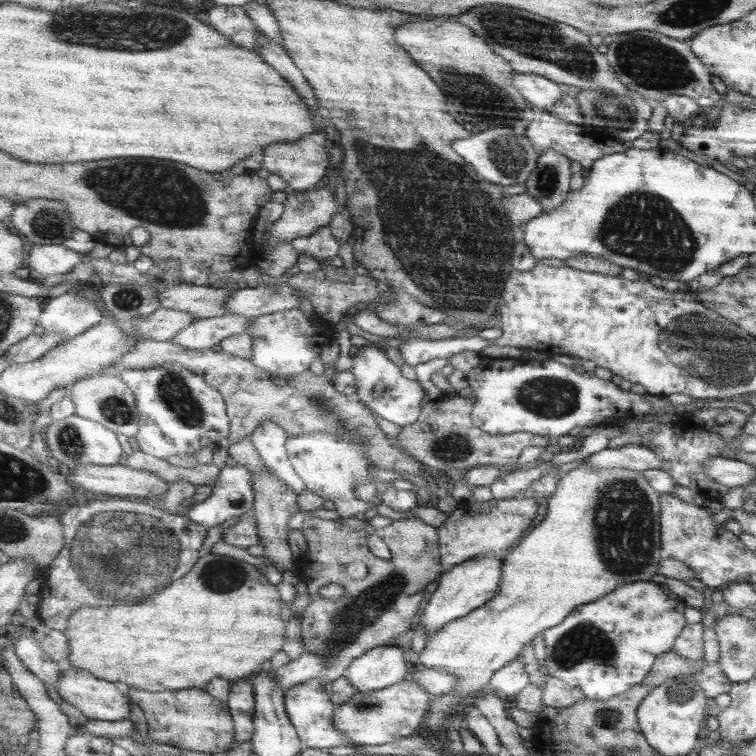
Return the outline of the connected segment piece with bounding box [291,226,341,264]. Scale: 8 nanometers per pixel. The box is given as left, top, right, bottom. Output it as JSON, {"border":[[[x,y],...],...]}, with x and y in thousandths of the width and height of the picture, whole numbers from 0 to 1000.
{"border":[[[427,299],[422,304],[417,304],[417,310],[411,310],[411,312],[398,312],[393,317],[388,317],[385,323],[396,336],[409,333],[425,349],[435,341],[443,341],[448,336],[448,328],[451,328],[451,320],[440,312],[435,299]]]}

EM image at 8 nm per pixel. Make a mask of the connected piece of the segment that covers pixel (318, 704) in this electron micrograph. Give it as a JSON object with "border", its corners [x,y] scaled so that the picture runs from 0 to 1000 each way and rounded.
{"border":[[[411,902],[411,905],[398,905],[398,907],[390,907],[385,913],[380,913],[377,918],[377,934],[380,934],[380,942],[382,942],[382,950],[388,952],[398,979],[401,979],[401,987],[409,989],[409,992],[433,992],[433,989],[440,989],[440,987],[462,987],[464,981],[459,981],[448,966],[443,963],[440,958],[440,944],[446,939],[446,931],[435,926],[430,910],[422,907],[422,902]]]}

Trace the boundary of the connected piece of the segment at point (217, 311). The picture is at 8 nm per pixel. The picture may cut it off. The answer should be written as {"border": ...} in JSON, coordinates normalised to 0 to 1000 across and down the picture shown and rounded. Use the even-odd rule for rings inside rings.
{"border":[[[237,376],[213,386],[213,407],[245,413],[261,423],[300,418],[300,399],[303,386],[276,378]]]}

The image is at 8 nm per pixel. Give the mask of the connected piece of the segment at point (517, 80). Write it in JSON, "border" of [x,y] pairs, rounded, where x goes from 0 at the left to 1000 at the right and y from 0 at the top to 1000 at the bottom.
{"border":[[[681,93],[679,114],[694,127],[697,135],[702,135],[710,146],[718,143],[731,143],[747,124],[739,114],[739,108],[726,106],[713,98],[694,98]]]}

